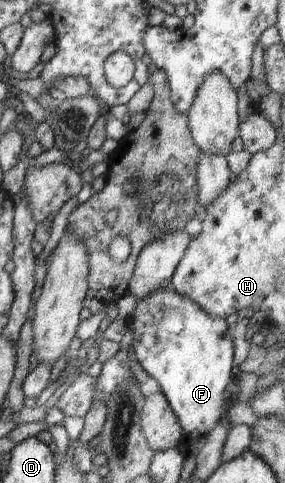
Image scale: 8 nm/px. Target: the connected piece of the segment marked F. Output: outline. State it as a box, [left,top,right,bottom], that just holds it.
[128,287,237,455]

